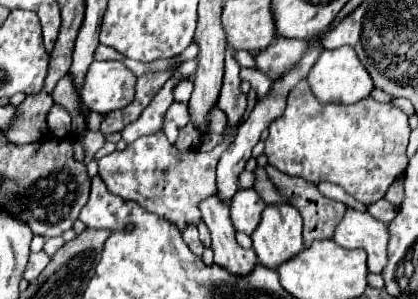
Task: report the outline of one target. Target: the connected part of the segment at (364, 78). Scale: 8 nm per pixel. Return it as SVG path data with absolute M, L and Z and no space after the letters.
M341 46L337 50L323 50L319 60L313 64L307 80L319 102L355 104L355 102L367 98L375 88L369 72L363 68L363 64L359 62L359 58L351 46Z

